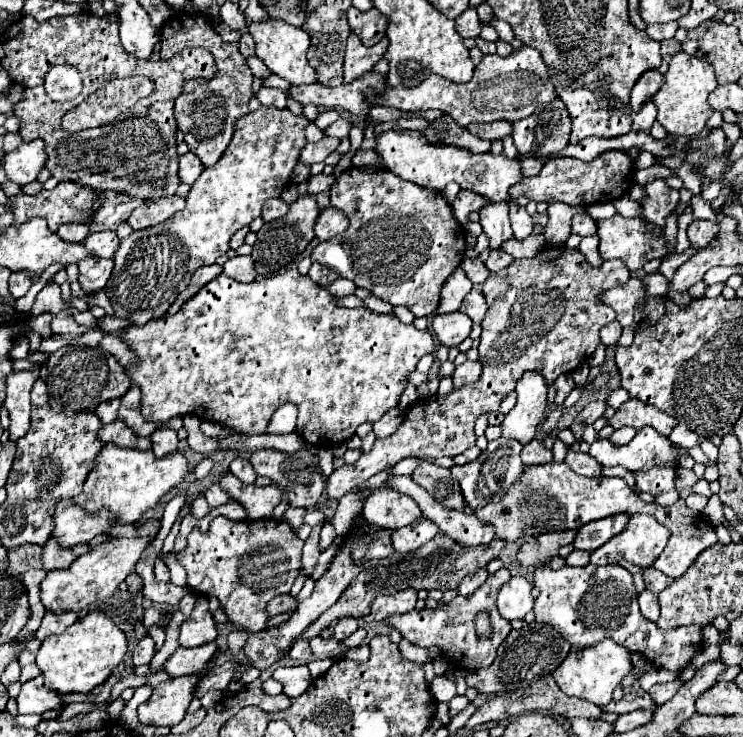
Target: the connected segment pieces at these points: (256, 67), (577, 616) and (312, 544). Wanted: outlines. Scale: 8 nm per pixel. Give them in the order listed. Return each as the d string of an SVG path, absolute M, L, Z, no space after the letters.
M252 55L252 57L248 57L246 59L246 63L248 63L248 67L252 69L252 73L254 73L254 77L268 77L270 75L270 71L266 69L266 65L256 57L256 55Z
M548 565L536 567L534 587L540 591L534 603L534 615L538 623L546 623L576 647L590 647L602 639L612 639L618 645L626 645L628 651L644 655L654 665L680 673L690 665L690 659L702 643L702 627L678 627L670 631L658 629L656 623L642 617L638 607L638 593L632 581L632 573L620 565L608 567L568 567L552 571Z
M320 523L318 527L312 529L310 537L304 541L304 549L302 549L302 569L310 575L314 571L314 565L320 557L320 549L318 549L318 535L320 535L320 529L322 529L324 523Z

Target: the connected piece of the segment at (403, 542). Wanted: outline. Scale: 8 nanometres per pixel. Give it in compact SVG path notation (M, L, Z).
M422 519L414 525L396 529L392 533L392 547L398 553L408 553L408 551L414 551L414 549L422 547L424 543L428 543L436 533L438 533L438 525L428 519Z

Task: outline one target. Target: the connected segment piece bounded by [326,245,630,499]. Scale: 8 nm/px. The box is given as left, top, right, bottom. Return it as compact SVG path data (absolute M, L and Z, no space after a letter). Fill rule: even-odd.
M564 245L560 247L546 247L532 259L516 259L514 265L490 273L488 279L482 285L482 293L488 303L488 313L482 321L482 337L480 337L480 363L482 363L482 375L474 385L466 385L462 389L452 389L446 395L432 395L426 399L420 399L414 407L410 407L404 415L404 421L398 425L398 429L384 437L376 439L374 447L368 453L362 453L362 457L348 465L344 463L338 467L326 483L326 493L330 499L340 499L354 487L368 481L372 475L394 467L398 461L406 457L416 459L436 459L436 457L456 457L464 453L466 449L474 447L476 435L474 435L474 423L482 413L496 411L500 403L514 391L514 385L526 371L538 371L542 377L546 377L546 385L552 385L556 377L564 373L576 371L598 347L600 343L600 329L614 321L614 311L598 301L598 295L610 287L618 287L630 279L630 271L622 261L610 259L604 261L600 267L590 267L584 259L584 255L578 249L568 249Z

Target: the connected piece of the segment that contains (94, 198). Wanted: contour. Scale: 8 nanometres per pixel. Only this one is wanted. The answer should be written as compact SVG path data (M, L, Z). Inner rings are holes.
M60 181L52 191L42 189L38 195L18 193L10 197L14 211L14 225L22 225L32 217L44 217L52 231L58 231L58 227L64 223L86 223L90 221L90 213L94 213L94 205L98 205L98 197L102 197L100 191L86 189L84 185L74 185L74 181Z

